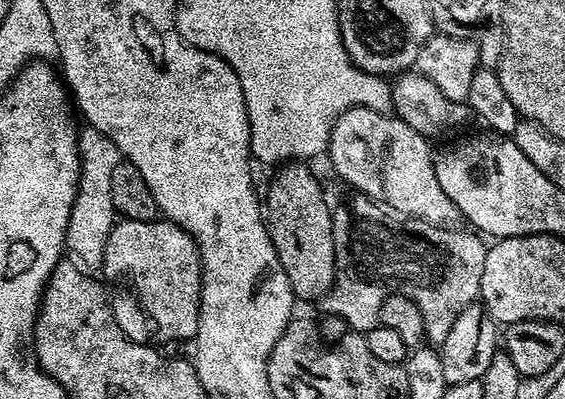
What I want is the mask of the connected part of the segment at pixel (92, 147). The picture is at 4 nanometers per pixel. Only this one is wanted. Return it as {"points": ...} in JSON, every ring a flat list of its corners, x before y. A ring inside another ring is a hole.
{"points":[[88,126,79,132,79,147,81,150,81,181,77,187,77,197,71,210,69,225,65,231,65,248,78,256,86,269,100,269,104,262,104,247,108,236,113,230,115,213,111,202,111,174,115,166,123,163,121,151,102,132,97,132]]}

